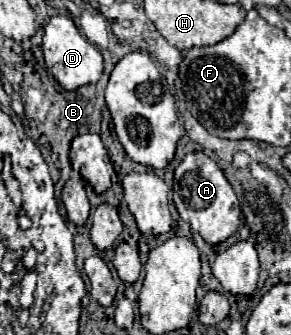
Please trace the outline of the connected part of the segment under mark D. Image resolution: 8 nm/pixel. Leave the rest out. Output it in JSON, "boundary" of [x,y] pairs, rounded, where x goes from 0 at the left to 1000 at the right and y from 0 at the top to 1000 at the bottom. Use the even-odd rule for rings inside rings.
{"boundary":[[[179,48],[172,66],[151,78],[151,119],[144,119],[151,179],[165,215],[199,239],[220,269],[261,269],[289,251],[337,245],[351,227],[351,161],[344,149],[275,101],[268,78],[241,48]]]}

